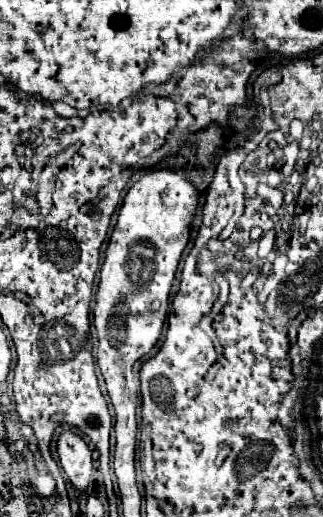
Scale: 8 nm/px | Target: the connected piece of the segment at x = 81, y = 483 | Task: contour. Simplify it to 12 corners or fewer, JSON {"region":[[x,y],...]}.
{"region":[[66,431],[58,439],[60,465],[76,489],[92,481],[88,445]]}

